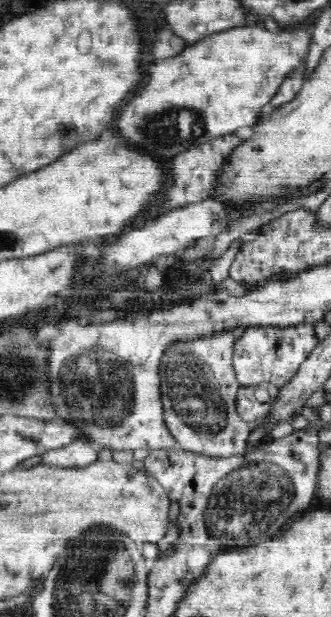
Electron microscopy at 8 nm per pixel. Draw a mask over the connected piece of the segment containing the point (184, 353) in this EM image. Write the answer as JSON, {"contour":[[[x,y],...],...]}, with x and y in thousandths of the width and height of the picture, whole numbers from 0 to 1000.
{"contour":[[[692,536],[625,545],[622,549],[541,554],[511,564],[514,571],[486,590],[492,673],[550,729],[659,744],[722,739],[743,733],[761,692],[713,666],[713,635],[725,622],[704,593],[710,553],[701,536]]]}

